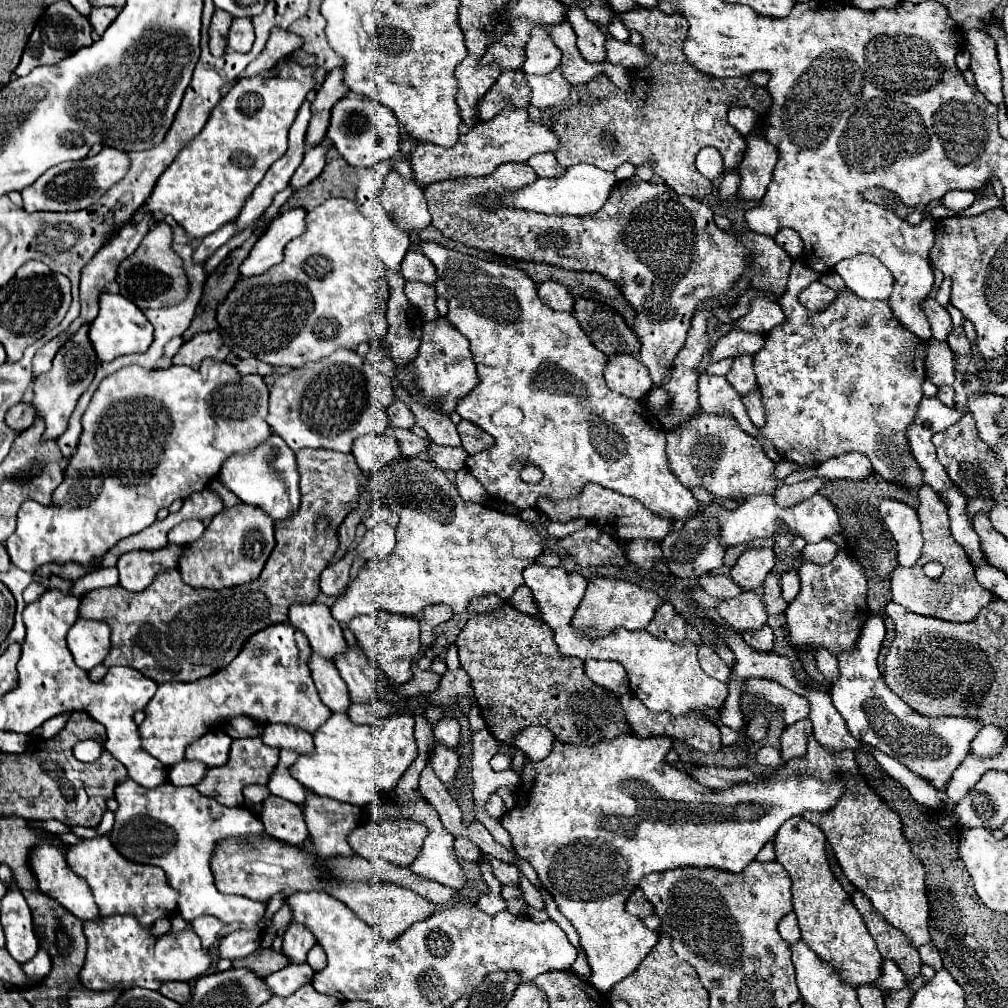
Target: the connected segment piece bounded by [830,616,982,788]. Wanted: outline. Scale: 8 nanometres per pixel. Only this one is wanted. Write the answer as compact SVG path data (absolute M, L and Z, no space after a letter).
M870 616L862 626L860 638L854 652L844 652L838 656L840 678L830 688L830 698L834 708L846 720L850 734L856 740L872 744L874 748L896 758L914 774L930 782L934 788L946 788L952 772L970 754L970 742L980 732L978 718L956 718L940 716L926 718L902 702L884 682L878 672L878 652L884 640L884 622L880 616Z

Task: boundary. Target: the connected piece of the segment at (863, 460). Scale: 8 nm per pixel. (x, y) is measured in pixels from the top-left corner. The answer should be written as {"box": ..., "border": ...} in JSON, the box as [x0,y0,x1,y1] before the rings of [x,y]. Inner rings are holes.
{"box":[784,452,872,484],"border":[[[848,452],[848,454],[842,454],[842,456],[836,456],[836,458],[830,458],[814,468],[808,468],[808,470],[802,470],[802,472],[792,472],[788,478],[784,478],[786,484],[794,484],[794,482],[800,482],[800,480],[810,480],[810,478],[816,478],[822,476],[822,478],[848,478],[848,480],[864,480],[868,474],[872,472],[872,464],[870,460],[860,454],[860,452]]]}

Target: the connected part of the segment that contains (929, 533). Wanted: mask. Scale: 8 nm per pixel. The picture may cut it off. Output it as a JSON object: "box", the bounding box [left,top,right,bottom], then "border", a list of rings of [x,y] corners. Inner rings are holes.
{"box":[892,484,992,622],"border":[[[924,484],[920,488],[918,496],[920,496],[918,518],[922,524],[924,548],[922,548],[922,556],[918,558],[918,562],[914,566],[910,566],[910,568],[896,566],[896,570],[892,572],[892,600],[896,604],[902,604],[904,608],[908,608],[916,614],[924,614],[924,616],[934,616],[934,618],[942,618],[942,620],[950,620],[950,622],[974,620],[976,614],[992,600],[992,594],[978,584],[970,558],[964,554],[962,546],[952,538],[950,518],[946,514],[948,510],[946,510],[944,502],[940,500],[940,496],[928,484]],[[932,560],[936,560],[944,566],[942,576],[936,580],[928,578],[922,570],[922,566]]]}

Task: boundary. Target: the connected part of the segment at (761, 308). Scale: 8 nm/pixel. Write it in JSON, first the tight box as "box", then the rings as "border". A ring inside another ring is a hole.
{"box":[734,298,784,334],"border":[[[756,298],[752,300],[748,314],[734,322],[734,328],[744,332],[754,332],[754,334],[766,334],[768,330],[772,330],[782,322],[784,322],[784,314],[776,302]]]}

